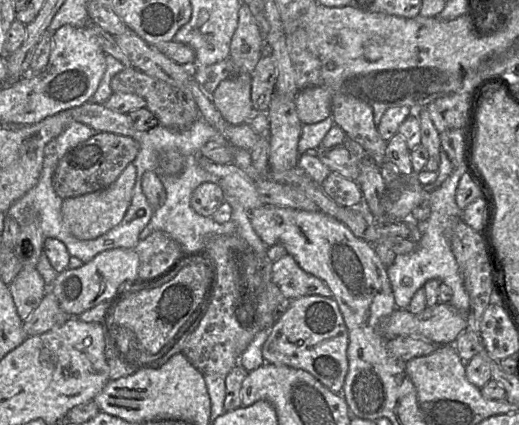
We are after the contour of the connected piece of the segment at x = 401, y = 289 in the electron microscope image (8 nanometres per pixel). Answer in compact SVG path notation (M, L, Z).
M463 164L460 167L455 167L441 186L430 193L429 206L431 214L428 219L417 223L421 235L419 243L412 252L396 255L393 264L386 268L396 308L407 309L418 289L424 287L428 280L438 279L452 289L452 298L449 304L459 312L468 314L470 298L465 289L458 263L452 252L450 241L444 235L444 231L448 227L449 218L462 219L462 210L456 203L456 191L463 174L465 174Z

